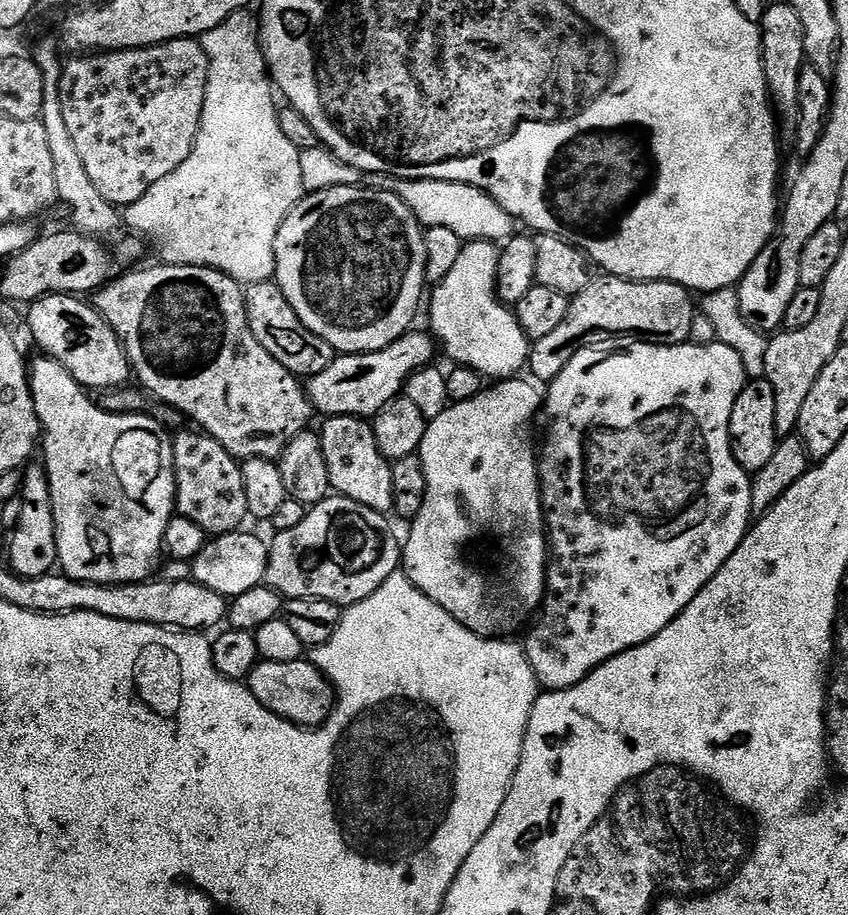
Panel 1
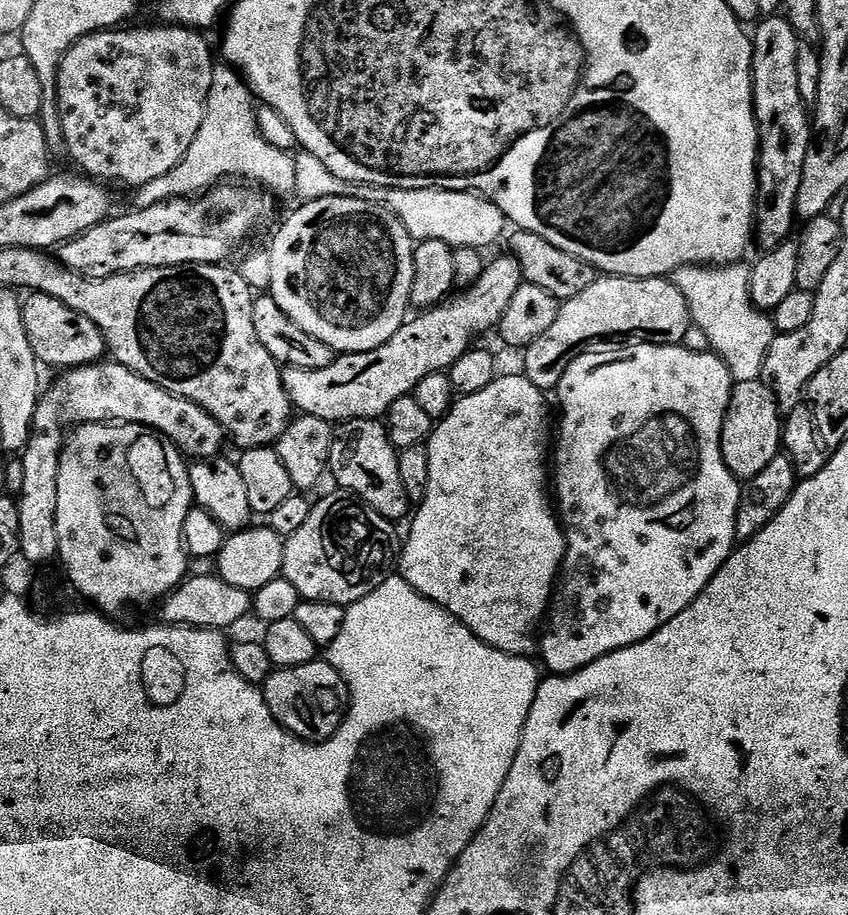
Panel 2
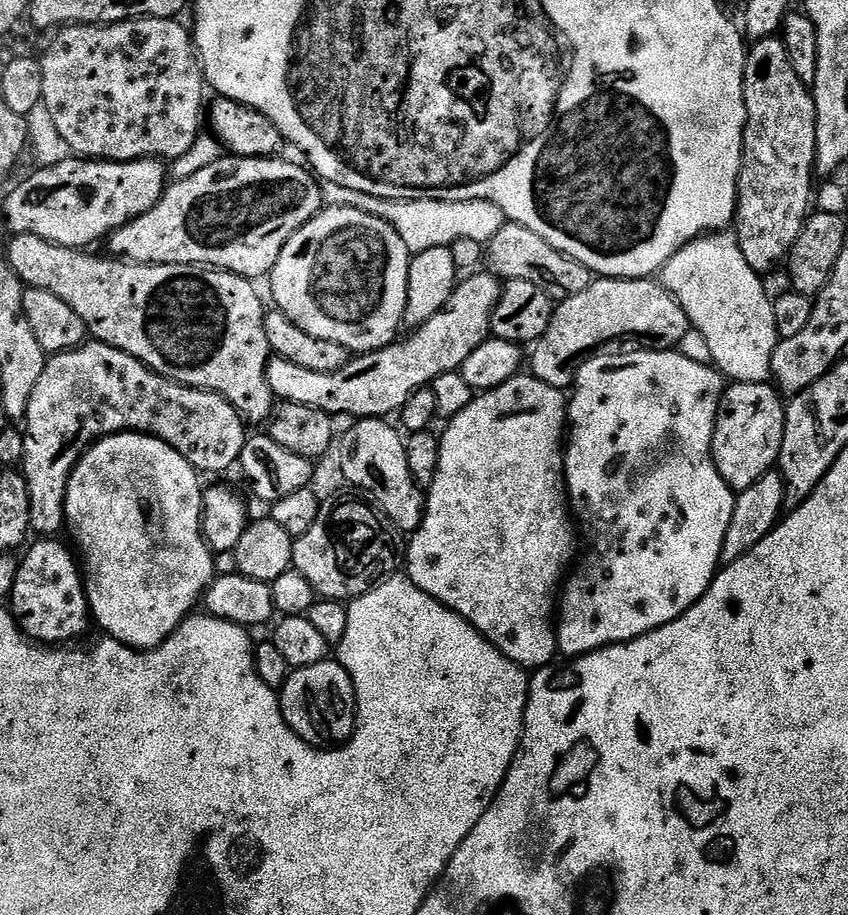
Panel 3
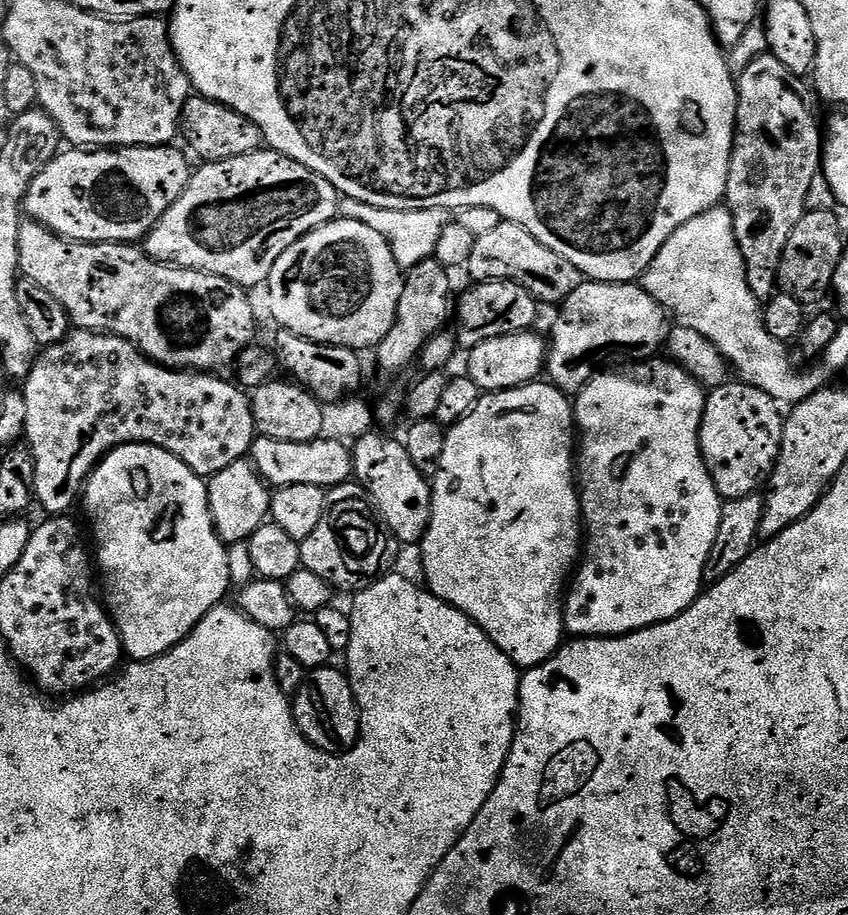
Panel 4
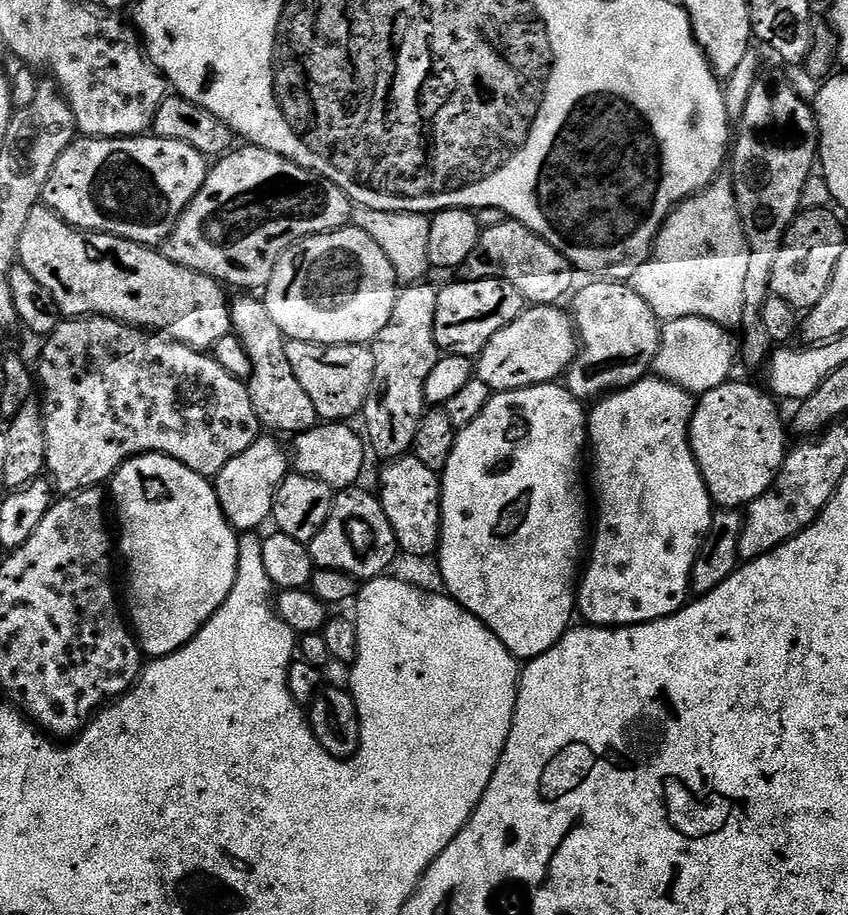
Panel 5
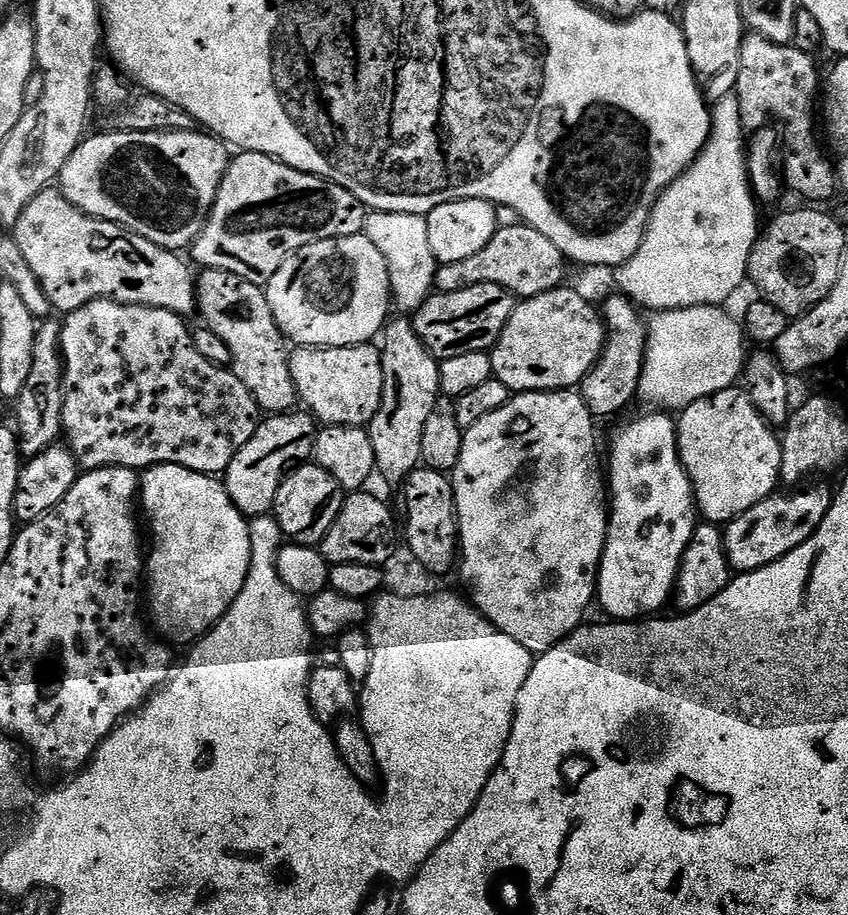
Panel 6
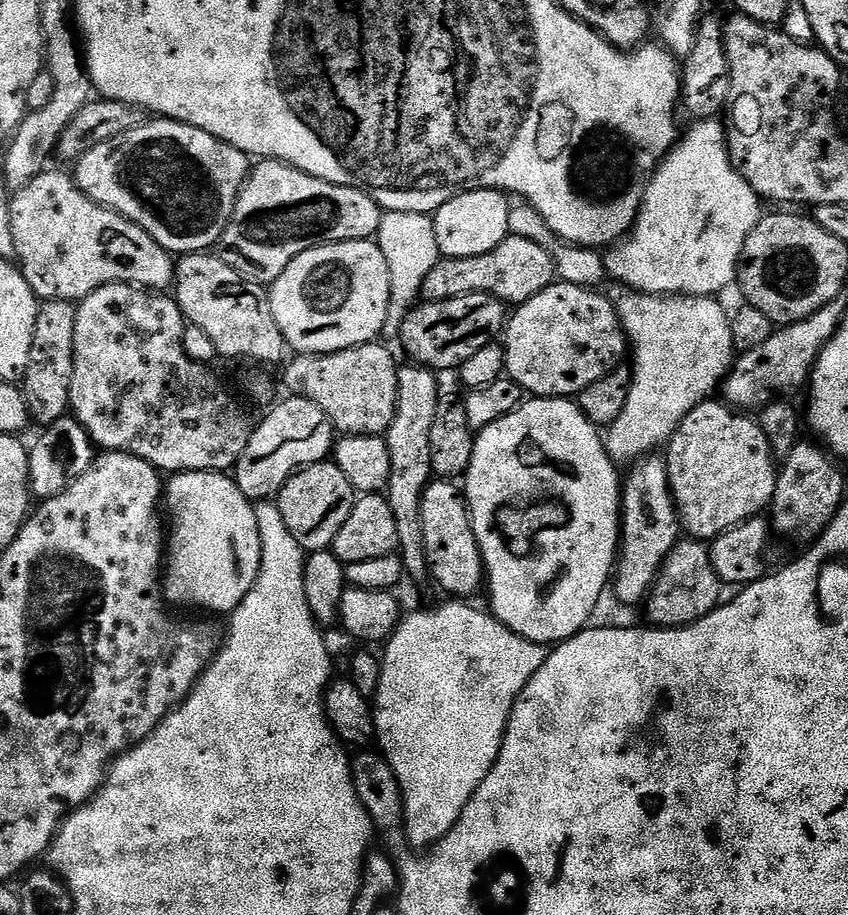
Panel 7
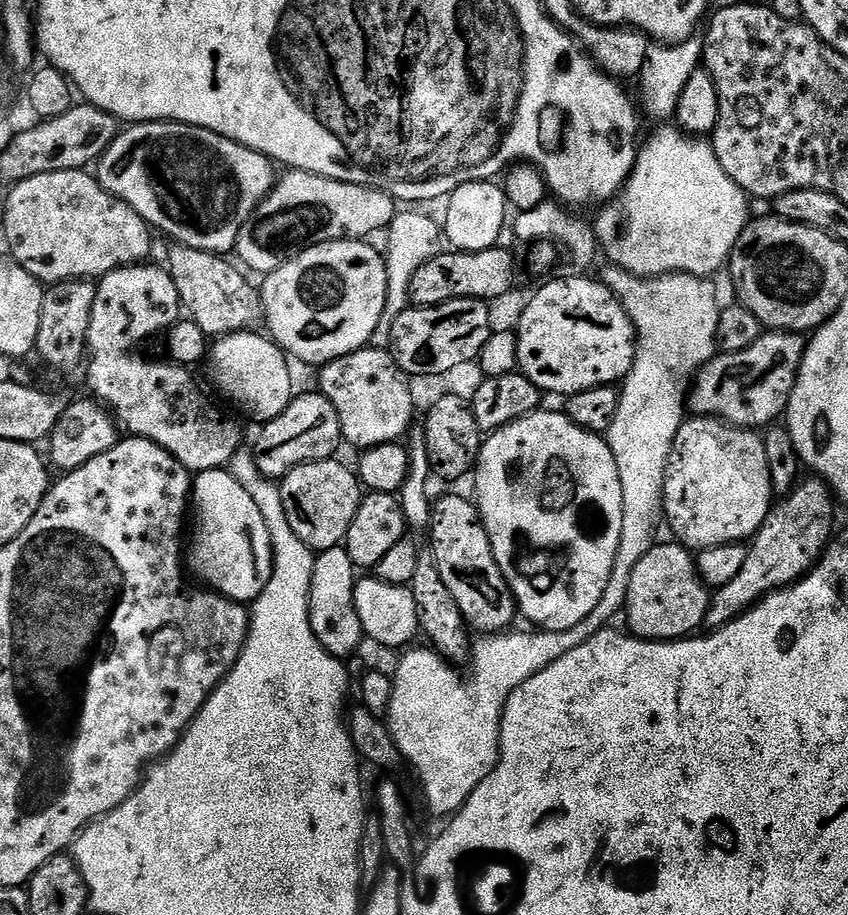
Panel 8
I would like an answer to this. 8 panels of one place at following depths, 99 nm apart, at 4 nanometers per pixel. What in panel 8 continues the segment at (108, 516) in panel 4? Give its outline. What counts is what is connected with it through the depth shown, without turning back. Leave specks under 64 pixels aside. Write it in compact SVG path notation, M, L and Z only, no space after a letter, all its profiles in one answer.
M215 468L199 473L192 481L192 495L190 508L196 512L196 529L191 529L190 543L186 548L186 564L197 576L201 585L207 586L211 591L219 592L227 600L236 600L238 603L248 606L253 600L258 599L262 590L266 590L266 582L272 577L272 543L270 542L270 530L266 530L266 518L262 518L254 498L234 478L231 471L224 468Z

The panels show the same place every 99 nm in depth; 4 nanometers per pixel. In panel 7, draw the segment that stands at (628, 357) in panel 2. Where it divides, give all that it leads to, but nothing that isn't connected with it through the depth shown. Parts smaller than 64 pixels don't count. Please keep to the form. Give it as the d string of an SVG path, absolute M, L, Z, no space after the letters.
M652 454L631 465L629 476L622 480L620 513L620 551L614 569L616 596L624 604L643 605L652 583L664 565L664 559L681 539L682 525L676 515L676 502L668 486L668 466L659 455Z

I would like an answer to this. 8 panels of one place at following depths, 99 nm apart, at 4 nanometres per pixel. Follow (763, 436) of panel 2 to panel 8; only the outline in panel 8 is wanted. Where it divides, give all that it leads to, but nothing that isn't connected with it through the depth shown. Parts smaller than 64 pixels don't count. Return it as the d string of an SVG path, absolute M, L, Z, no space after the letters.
M693 415L672 443L670 458L664 475L663 519L668 520L677 541L689 550L713 548L723 544L738 544L751 541L756 531L766 522L768 511L774 503L770 482L770 466L766 463L763 439L755 431L737 428L711 416Z

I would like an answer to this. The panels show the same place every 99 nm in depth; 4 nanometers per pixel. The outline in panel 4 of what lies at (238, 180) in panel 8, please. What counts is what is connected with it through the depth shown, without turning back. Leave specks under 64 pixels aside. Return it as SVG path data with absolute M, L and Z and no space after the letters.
M176 146L68 151L56 155L30 182L24 211L55 236L77 244L143 241L186 190L194 171Z

